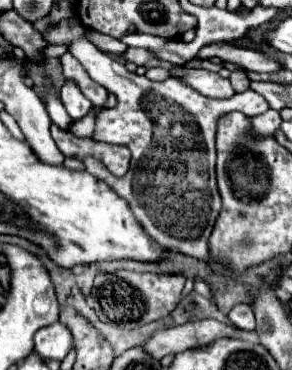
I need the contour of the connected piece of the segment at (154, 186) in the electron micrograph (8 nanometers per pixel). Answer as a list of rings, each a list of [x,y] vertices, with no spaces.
[[[68,17],[58,21],[58,25],[48,25],[44,31],[40,31],[40,35],[48,43],[52,41],[52,45],[66,45],[88,75],[118,97],[116,107],[98,113],[96,133],[92,139],[124,145],[132,153],[130,169],[124,177],[114,177],[96,159],[84,159],[86,171],[102,179],[114,193],[126,199],[142,229],[164,249],[208,261],[208,237],[212,233],[214,219],[222,209],[214,173],[216,121],[220,115],[234,109],[242,111],[246,117],[260,115],[270,109],[268,101],[252,89],[236,93],[230,99],[212,99],[176,77],[162,83],[150,81],[148,77],[130,73],[122,61],[108,57],[108,53],[92,45],[84,37],[84,31],[86,29],[82,29],[80,21]]]

